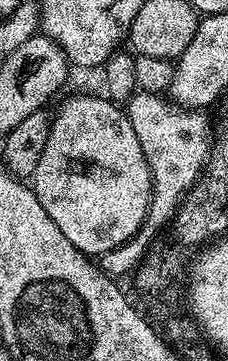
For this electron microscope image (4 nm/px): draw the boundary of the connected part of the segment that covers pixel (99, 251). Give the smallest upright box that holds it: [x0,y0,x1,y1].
[33,95,151,255]

